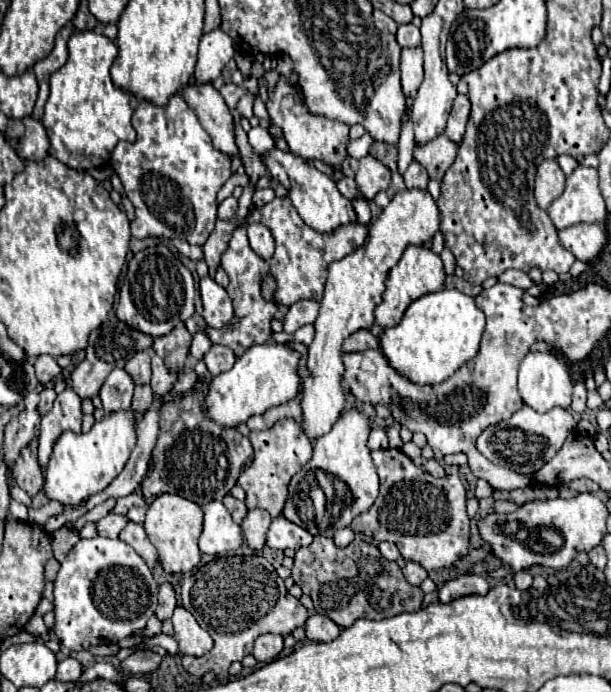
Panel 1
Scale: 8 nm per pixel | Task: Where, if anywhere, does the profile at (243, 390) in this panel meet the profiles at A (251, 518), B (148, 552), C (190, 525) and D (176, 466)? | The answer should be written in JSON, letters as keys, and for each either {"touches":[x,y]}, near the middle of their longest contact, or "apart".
{"A":"apart","B":"apart","C":"apart","D":{"touches":[213,418]}}

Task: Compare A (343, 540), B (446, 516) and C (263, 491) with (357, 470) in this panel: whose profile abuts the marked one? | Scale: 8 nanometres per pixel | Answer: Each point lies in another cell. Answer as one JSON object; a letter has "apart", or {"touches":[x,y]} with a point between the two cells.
{"A":{"touches":[340,528]},"B":{"touches":[378,489]},"C":{"touches":[308,461]}}

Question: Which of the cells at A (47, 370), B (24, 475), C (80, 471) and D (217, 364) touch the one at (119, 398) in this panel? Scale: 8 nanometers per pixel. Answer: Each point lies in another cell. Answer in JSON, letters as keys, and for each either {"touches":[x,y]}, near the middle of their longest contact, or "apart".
{"A":"apart","B":"apart","C":{"touches":[118,409]},"D":"apart"}

